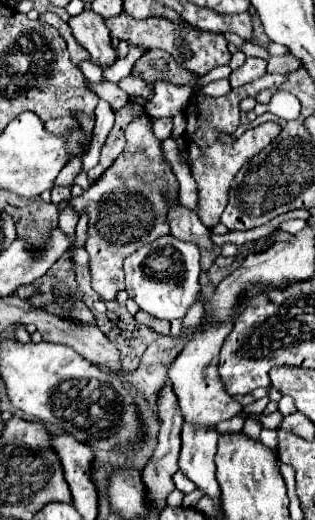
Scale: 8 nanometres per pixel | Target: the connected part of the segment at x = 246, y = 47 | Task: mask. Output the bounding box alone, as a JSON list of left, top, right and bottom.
[239,42,270,61]

